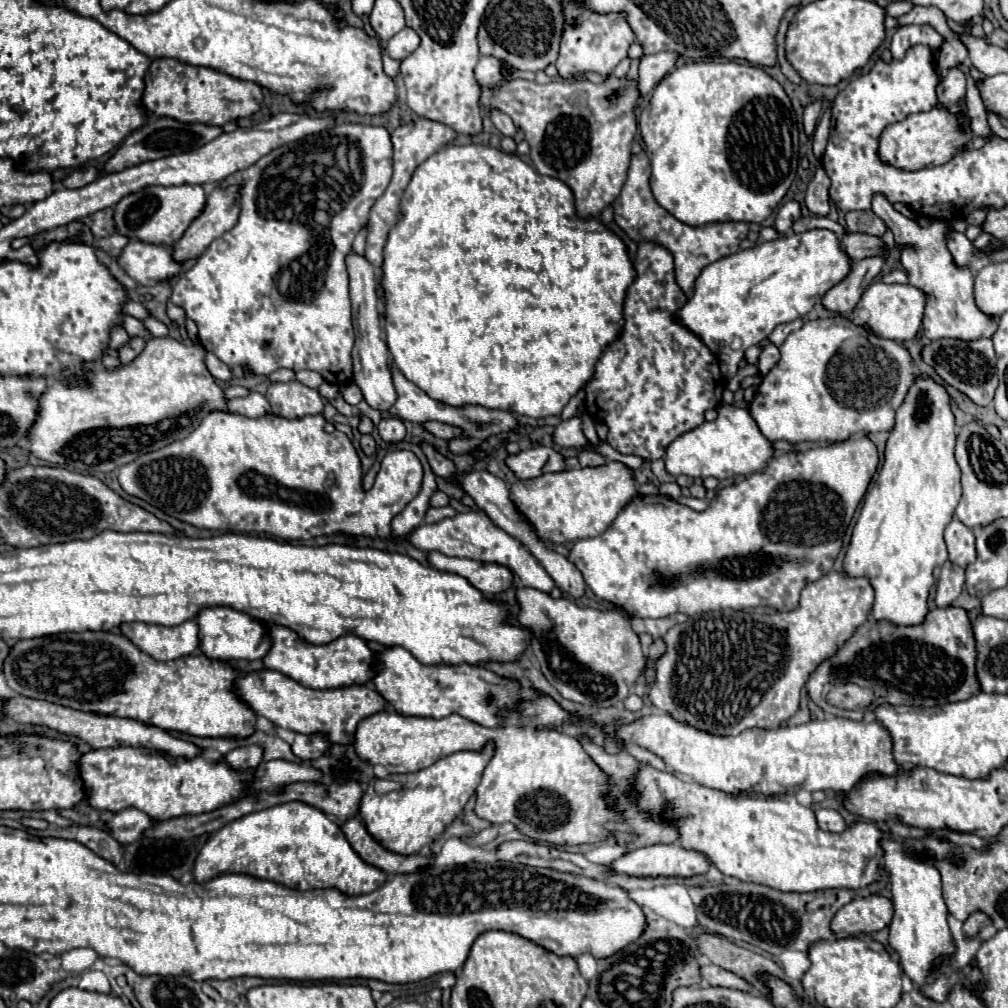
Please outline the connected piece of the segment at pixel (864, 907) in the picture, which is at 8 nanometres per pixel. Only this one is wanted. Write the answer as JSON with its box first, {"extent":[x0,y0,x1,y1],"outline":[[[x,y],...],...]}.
{"extent":[832,894,894,938],"outline":[[[872,894],[842,906],[832,920],[832,930],[836,938],[878,932],[890,924],[892,914],[894,914],[892,902],[884,896]]]}

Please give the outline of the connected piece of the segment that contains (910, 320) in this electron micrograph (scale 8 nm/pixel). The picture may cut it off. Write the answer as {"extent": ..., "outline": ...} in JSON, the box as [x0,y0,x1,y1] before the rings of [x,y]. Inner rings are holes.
{"extent":[850,282,924,342],"outline":[[[874,282],[864,290],[860,302],[850,314],[850,320],[856,326],[872,330],[880,338],[904,342],[912,340],[918,334],[922,326],[922,314],[924,314],[924,294],[918,288],[912,288],[910,284]]]}

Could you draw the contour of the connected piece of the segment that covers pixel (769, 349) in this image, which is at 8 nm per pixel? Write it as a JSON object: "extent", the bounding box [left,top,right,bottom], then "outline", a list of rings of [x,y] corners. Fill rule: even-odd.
{"extent":[758,344,780,376],"outline":[[[768,344],[762,354],[760,354],[760,360],[758,360],[758,368],[760,368],[760,374],[766,376],[768,374],[768,368],[772,368],[772,364],[776,364],[776,360],[780,358],[780,352],[774,344]]]}

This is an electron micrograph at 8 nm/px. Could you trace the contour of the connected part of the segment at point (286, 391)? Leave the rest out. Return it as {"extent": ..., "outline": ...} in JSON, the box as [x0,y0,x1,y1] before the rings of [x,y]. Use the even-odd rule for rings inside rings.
{"extent":[266,380,324,418],"outline":[[[298,380],[286,384],[270,384],[266,398],[276,416],[284,418],[302,418],[308,414],[322,414],[324,400],[318,390],[300,384]]]}

